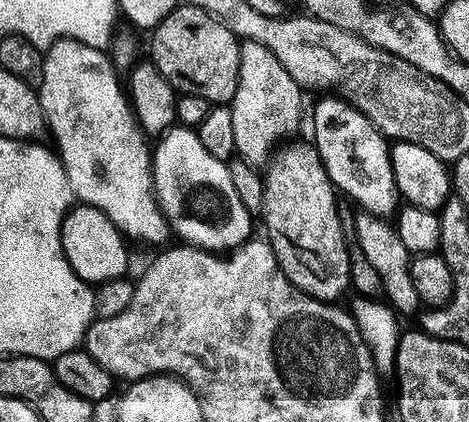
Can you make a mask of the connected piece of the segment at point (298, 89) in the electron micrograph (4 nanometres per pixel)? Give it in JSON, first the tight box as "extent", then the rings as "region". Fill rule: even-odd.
{"extent":[231,42,305,169],"region":[[[242,42],[239,57],[239,89],[231,104],[232,124],[235,125],[236,154],[251,167],[261,169],[274,158],[275,152],[301,127],[305,115],[302,87],[295,77],[279,65],[279,57],[258,43]]]}

